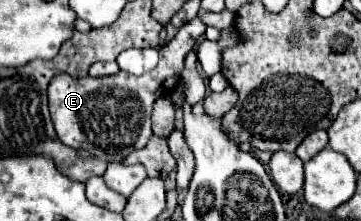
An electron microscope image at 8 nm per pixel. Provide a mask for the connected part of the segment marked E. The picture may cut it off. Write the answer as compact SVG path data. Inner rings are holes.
M195 17L191 23L179 29L179 33L163 45L159 63L153 71L143 75L129 75L119 71L109 77L81 77L75 79L67 73L59 73L49 83L49 109L55 125L55 133L61 143L77 151L87 151L107 163L123 161L131 151L147 145L151 131L151 109L159 95L177 87L181 81L185 55L191 51L195 39L203 35L207 25Z

